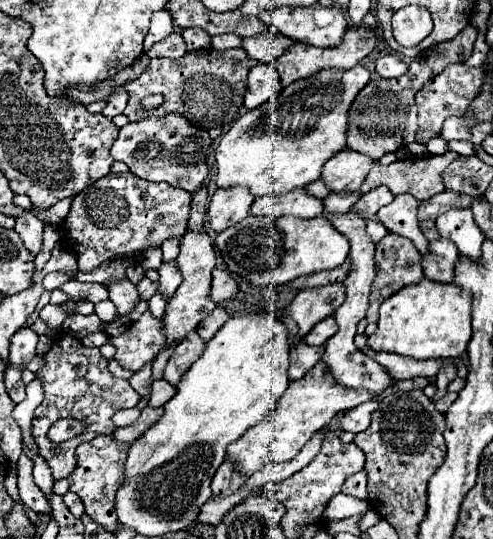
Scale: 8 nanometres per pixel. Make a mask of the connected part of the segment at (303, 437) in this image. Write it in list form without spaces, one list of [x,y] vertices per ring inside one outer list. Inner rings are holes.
[[[319,361],[317,367],[313,367],[303,379],[289,383],[287,391],[281,395],[281,401],[277,403],[277,409],[273,409],[261,423],[253,425],[245,435],[241,435],[239,441],[231,443],[227,447],[227,455],[233,463],[239,465],[239,469],[245,475],[253,475],[265,463],[271,461],[275,463],[291,461],[301,451],[301,447],[311,439],[311,435],[323,429],[337,413],[349,411],[373,397],[375,393],[347,389],[335,383],[329,367],[325,367],[325,363]]]

